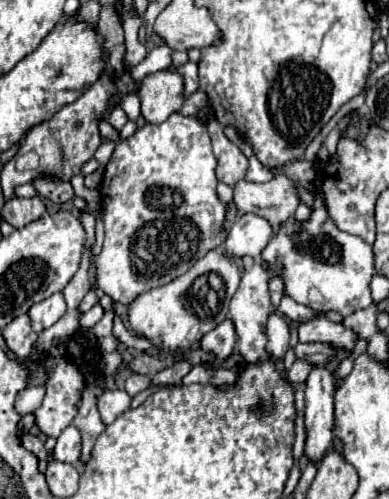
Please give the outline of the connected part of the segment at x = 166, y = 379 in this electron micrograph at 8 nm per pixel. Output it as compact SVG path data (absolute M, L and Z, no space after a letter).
M181 359L181 361L173 363L171 367L161 369L159 373L155 373L155 375L153 375L153 385L169 385L169 383L171 383L171 385L179 387L179 385L181 385L181 379L183 379L189 371L191 371L191 363L185 361L185 359Z

